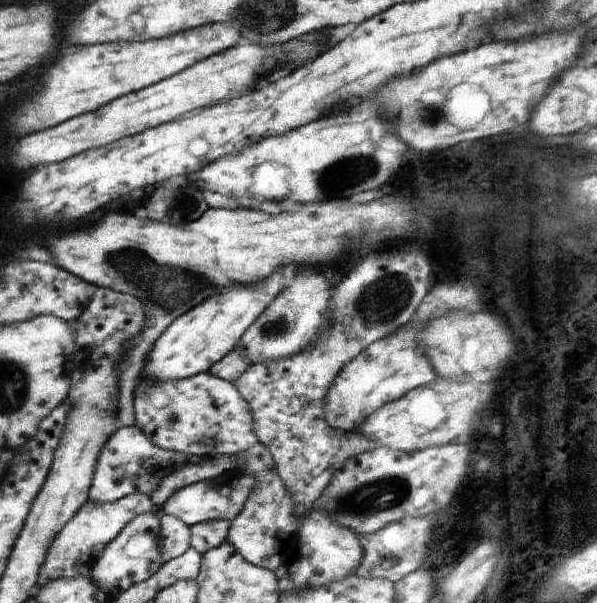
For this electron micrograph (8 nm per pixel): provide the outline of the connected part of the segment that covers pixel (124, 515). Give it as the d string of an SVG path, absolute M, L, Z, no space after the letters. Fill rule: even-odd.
M132 494L124 496L114 503L105 504L88 499L76 516L55 537L55 541L47 553L46 562L42 565L39 573L40 580L37 587L40 587L41 583L51 580L90 575L92 566L102 555L103 549L123 531L126 525L136 516L155 510L158 510L158 507L146 494Z

